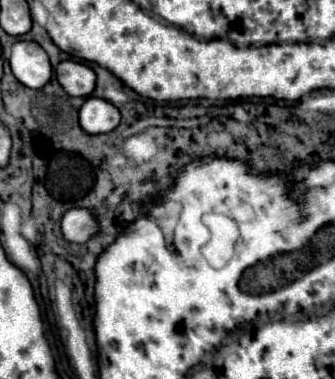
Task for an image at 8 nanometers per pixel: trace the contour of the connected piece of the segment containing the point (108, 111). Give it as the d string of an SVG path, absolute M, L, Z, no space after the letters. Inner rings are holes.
M88 97L80 107L80 127L86 133L110 133L120 123L120 111L106 99Z

